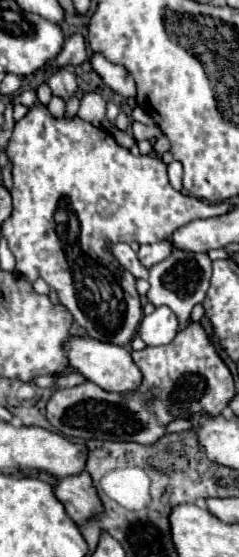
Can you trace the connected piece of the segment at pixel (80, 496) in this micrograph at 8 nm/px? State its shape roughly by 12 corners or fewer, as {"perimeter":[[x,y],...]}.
{"perimeter":[[88,472],[58,480],[54,492],[76,524],[102,516]]}

